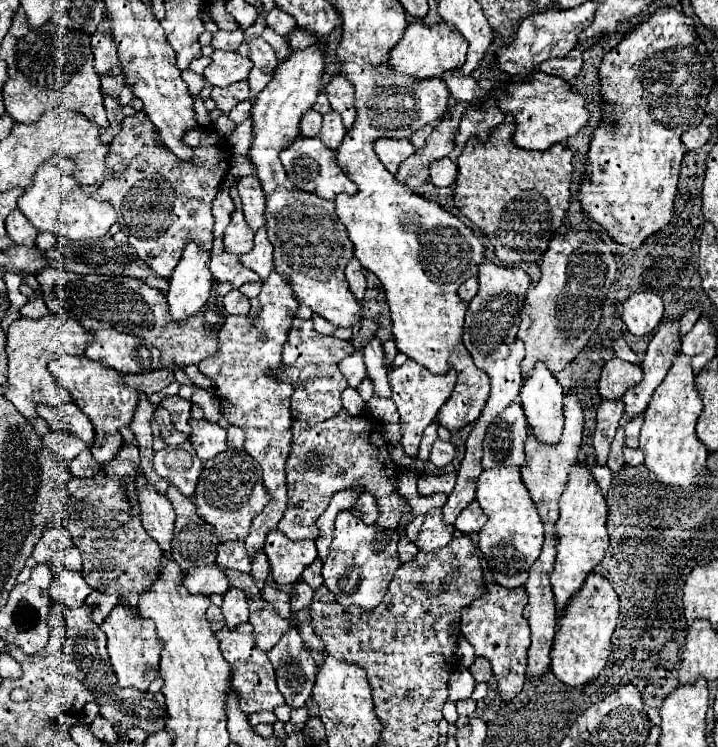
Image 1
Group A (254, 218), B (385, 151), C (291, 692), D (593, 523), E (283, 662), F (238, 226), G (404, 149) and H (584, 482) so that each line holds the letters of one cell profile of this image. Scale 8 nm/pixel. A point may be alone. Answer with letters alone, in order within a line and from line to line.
A
B G
C E
D H
F

